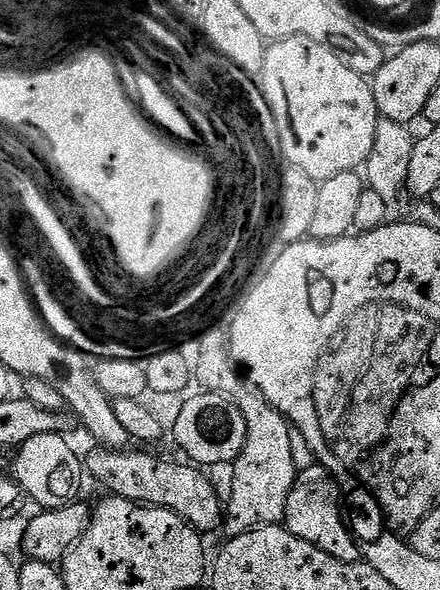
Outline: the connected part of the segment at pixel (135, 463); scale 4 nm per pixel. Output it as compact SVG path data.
M95 448L95 451L92 452L91 455L86 456L85 458L85 470L88 475L91 474L93 477L96 478L97 481L100 482L101 485L107 489L107 492L110 492L112 495L127 498L131 502L137 502L140 504L146 504L148 506L161 506L164 510L171 510L175 515L179 518L184 518L186 522L188 522L191 526L194 526L196 530L200 532L206 532L206 530L215 530L217 531L220 529L221 523L224 521L225 515L225 506L224 503L221 501L219 503L219 494L215 491L215 486L213 483L210 482L209 479L206 478L204 471L202 469L196 468L194 465L186 464L187 466L178 466L175 462L162 462L159 458L154 458L151 454L127 454L131 452L124 452L123 450L108 450L106 448Z

